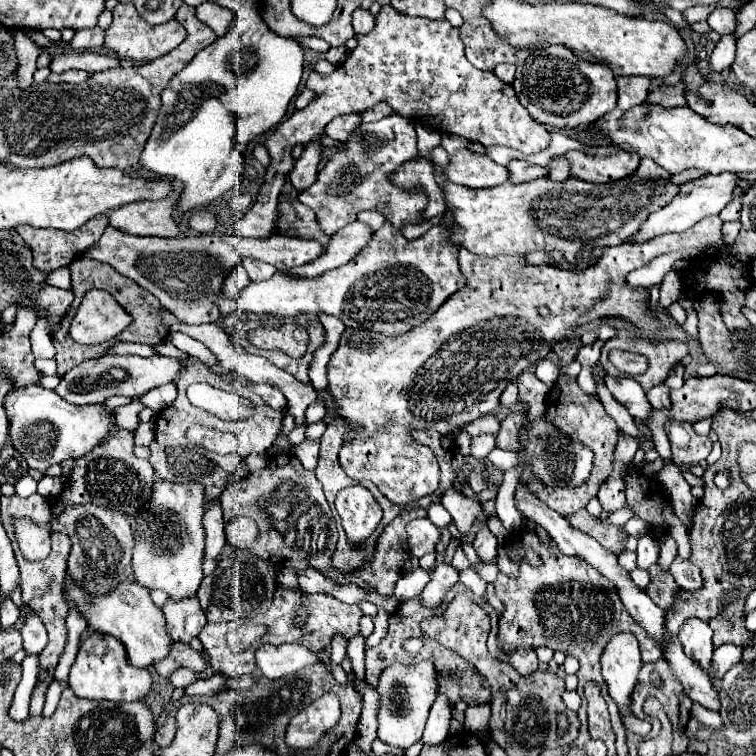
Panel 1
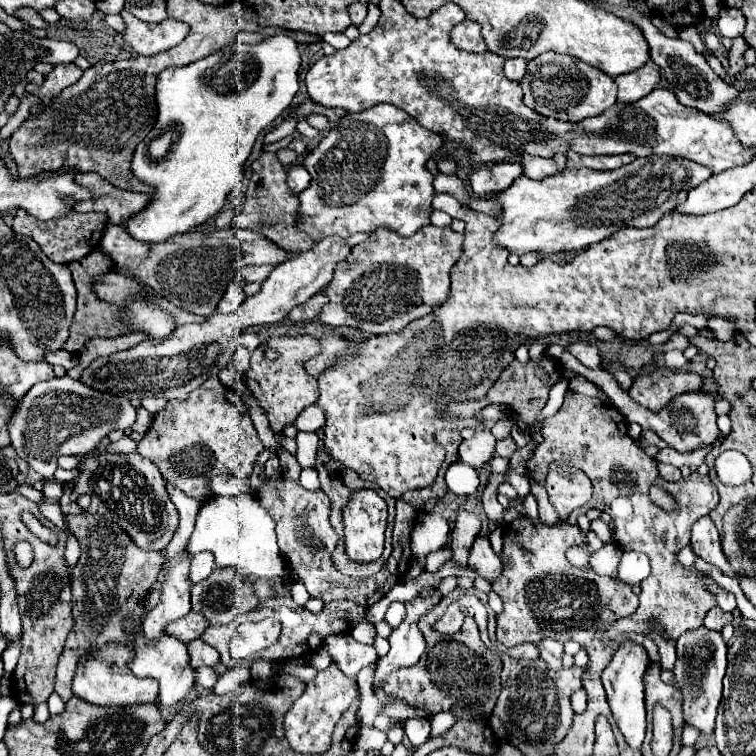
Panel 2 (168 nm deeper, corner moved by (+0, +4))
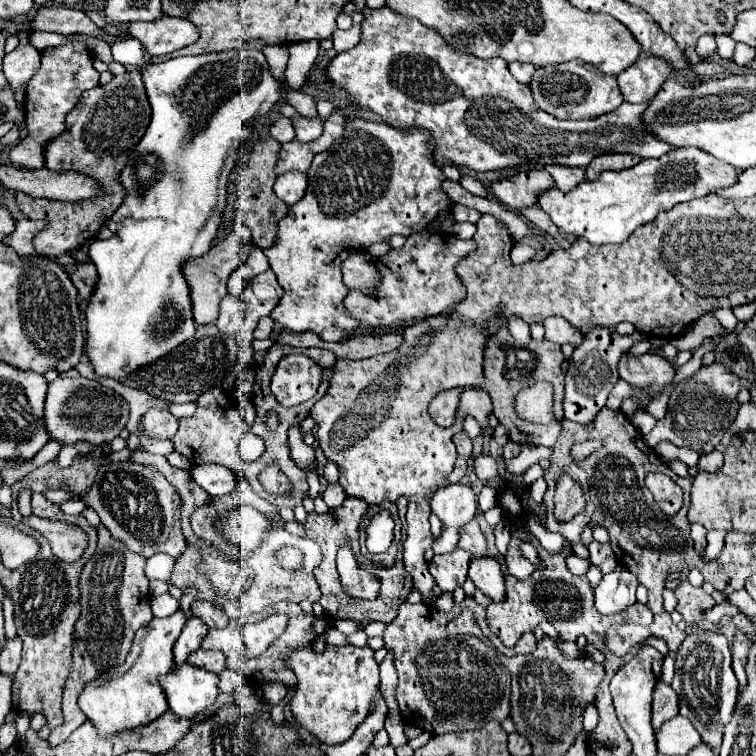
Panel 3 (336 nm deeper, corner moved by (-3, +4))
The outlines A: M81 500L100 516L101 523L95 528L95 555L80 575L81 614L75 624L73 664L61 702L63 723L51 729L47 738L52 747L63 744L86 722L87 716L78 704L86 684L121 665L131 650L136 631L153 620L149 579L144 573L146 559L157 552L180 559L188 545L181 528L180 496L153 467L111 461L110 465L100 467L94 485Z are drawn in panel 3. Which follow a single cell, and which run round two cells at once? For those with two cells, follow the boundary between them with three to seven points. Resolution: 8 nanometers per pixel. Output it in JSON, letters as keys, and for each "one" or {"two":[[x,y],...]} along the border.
{"A":{"two":[[100,523],[125,547],[146,558]]}}

